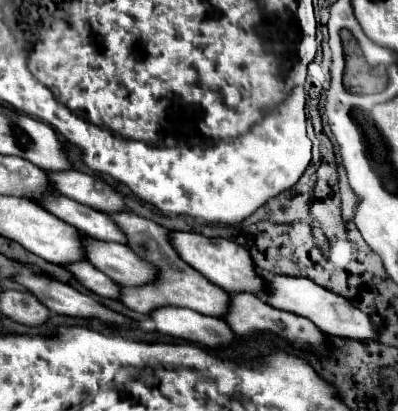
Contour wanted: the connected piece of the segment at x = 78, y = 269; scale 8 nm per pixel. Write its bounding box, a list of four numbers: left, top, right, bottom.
[66,262,118,300]

